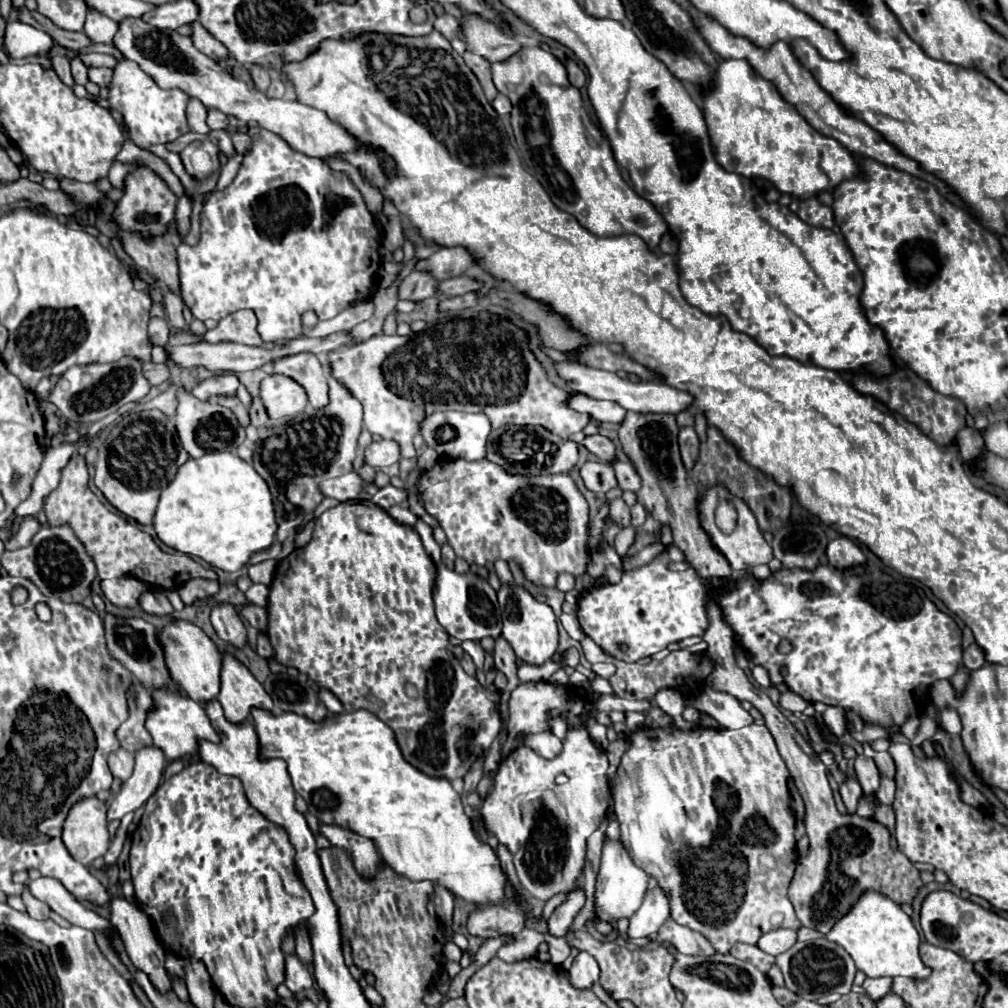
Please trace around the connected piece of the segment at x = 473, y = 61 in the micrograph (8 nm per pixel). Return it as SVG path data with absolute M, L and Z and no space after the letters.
M464 53L462 55L464 57L464 63L474 71L474 75L478 77L478 81L480 81L480 85L482 85L482 89L484 89L484 93L486 93L486 97L492 101L494 97L496 97L496 87L494 87L494 83L492 83L492 75L490 75L490 63L484 59L484 57L480 57L480 55L474 55L474 53Z

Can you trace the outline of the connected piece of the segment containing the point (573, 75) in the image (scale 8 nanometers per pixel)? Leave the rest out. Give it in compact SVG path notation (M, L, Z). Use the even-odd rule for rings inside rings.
M566 61L566 71L568 71L568 77L570 77L570 83L574 85L574 87L584 87L584 83L586 83L586 75L584 75L584 71L578 67L578 63L576 61Z

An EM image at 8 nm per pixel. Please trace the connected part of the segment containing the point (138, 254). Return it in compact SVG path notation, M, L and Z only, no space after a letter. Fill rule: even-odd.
M118 233L124 251L134 259L134 263L152 275L156 283L166 285L174 295L180 295L180 277L176 247L180 237L176 233L166 233L162 237L142 239L138 233Z

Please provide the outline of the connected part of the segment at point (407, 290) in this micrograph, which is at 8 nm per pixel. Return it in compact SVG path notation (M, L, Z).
M412 271L408 277L404 277L398 285L398 299L408 299L408 301L422 301L428 297L436 295L436 285L438 281L432 281L428 273Z

